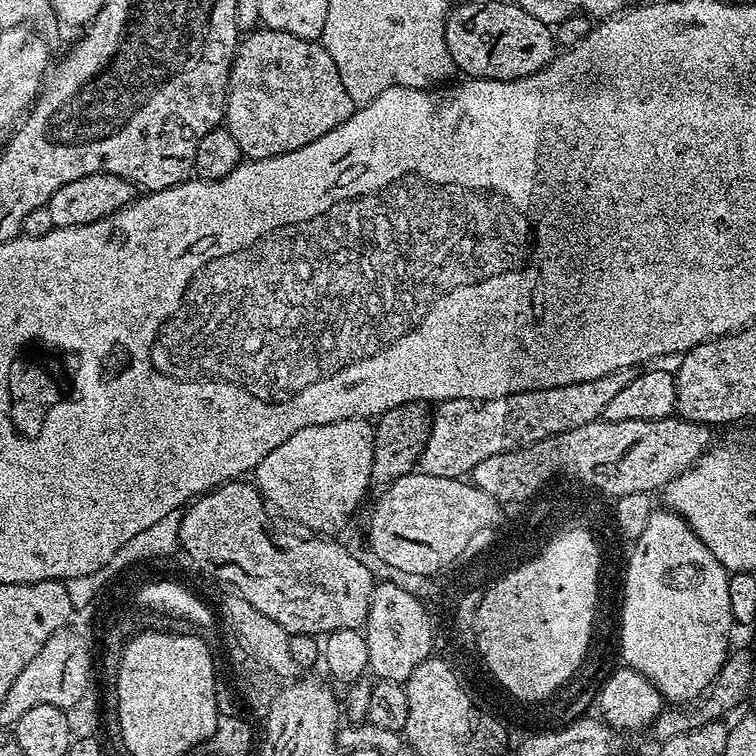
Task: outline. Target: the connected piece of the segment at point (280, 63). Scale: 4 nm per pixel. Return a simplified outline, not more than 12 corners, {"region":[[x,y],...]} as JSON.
{"region":[[237,43],[223,127],[274,158],[357,109],[323,43]]}

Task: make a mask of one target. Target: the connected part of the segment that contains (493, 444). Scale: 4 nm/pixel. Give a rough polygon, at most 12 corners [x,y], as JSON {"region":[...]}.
{"region":[[636,374],[441,400],[419,471],[482,458],[601,419]]}

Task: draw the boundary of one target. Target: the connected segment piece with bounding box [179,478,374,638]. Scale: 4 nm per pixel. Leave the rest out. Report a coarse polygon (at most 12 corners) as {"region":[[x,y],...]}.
{"region":[[255,483],[183,509],[182,552],[290,634],[363,629],[371,570],[275,532]]}

